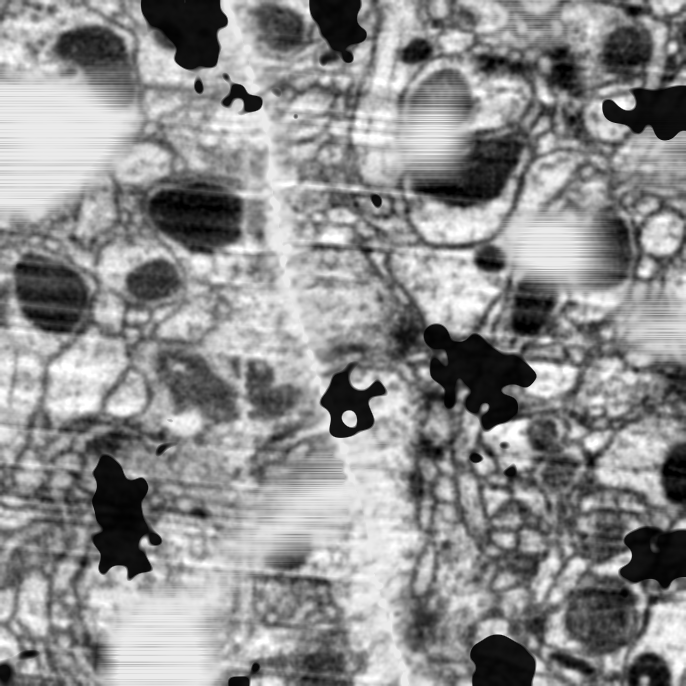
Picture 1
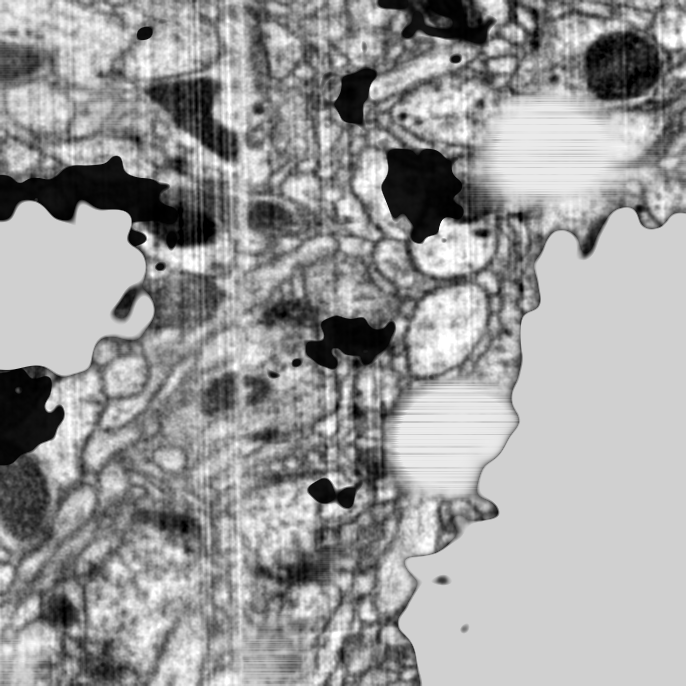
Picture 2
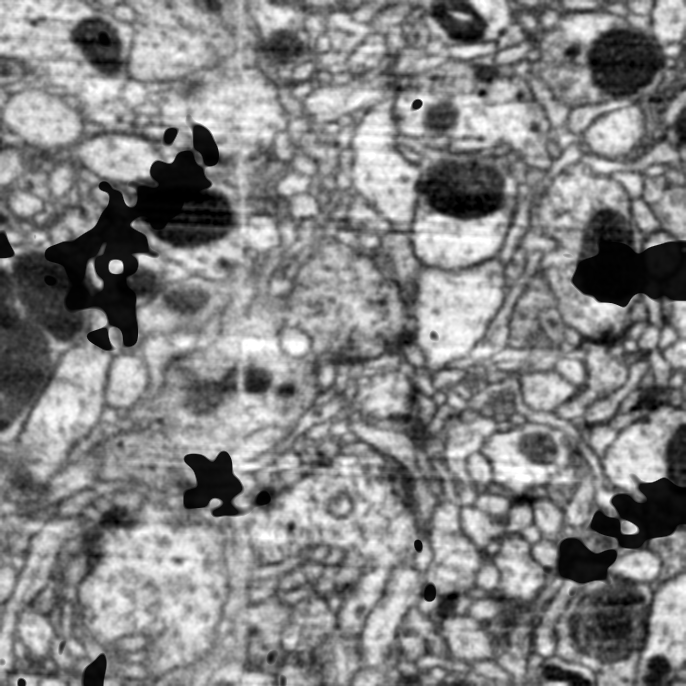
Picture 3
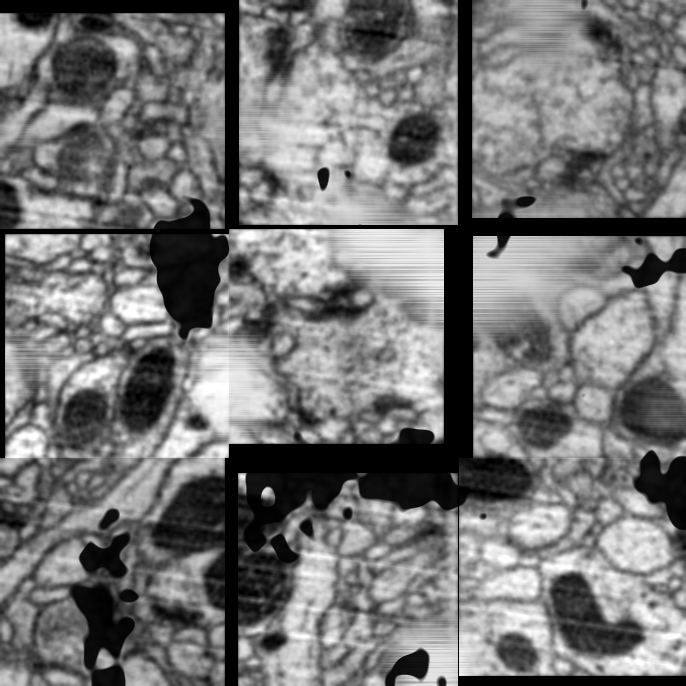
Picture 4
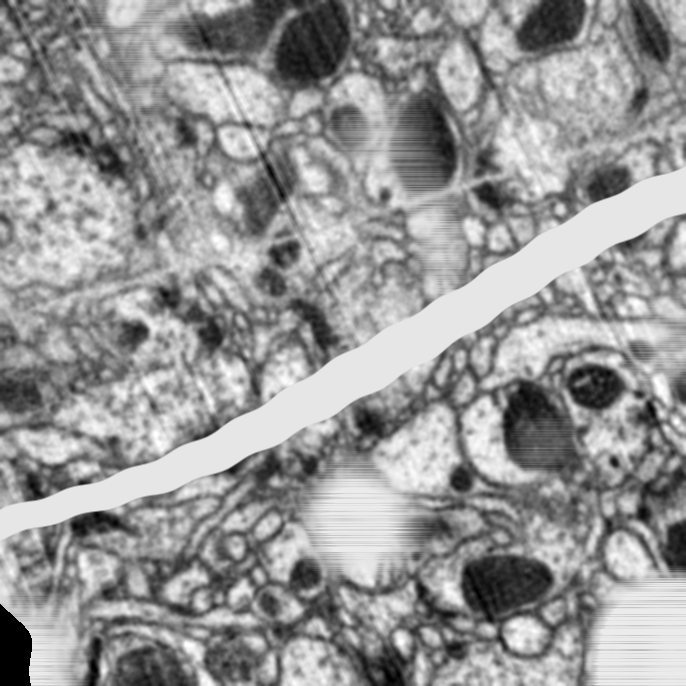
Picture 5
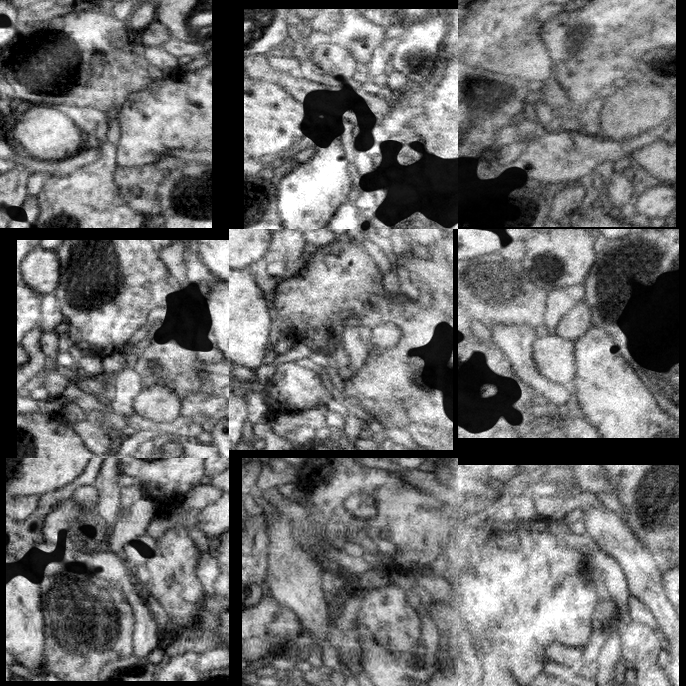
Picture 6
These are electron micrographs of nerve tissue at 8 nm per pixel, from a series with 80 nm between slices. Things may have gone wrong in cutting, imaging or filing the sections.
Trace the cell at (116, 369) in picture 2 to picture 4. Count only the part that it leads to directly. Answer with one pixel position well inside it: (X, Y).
(576, 305)

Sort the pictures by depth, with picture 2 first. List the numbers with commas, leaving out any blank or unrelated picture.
2, 6, 3, 5, 1, 4

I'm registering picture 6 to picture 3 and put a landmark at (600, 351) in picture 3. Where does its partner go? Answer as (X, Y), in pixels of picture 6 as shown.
(101, 362)

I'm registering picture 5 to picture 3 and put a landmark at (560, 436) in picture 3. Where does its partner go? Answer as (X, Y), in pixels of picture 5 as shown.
(318, 587)

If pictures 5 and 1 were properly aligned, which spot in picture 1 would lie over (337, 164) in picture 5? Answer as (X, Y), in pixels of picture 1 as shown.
(180, 307)

